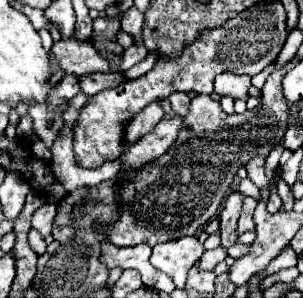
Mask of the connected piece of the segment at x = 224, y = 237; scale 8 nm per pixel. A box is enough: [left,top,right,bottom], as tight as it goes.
[220,191,244,249]

